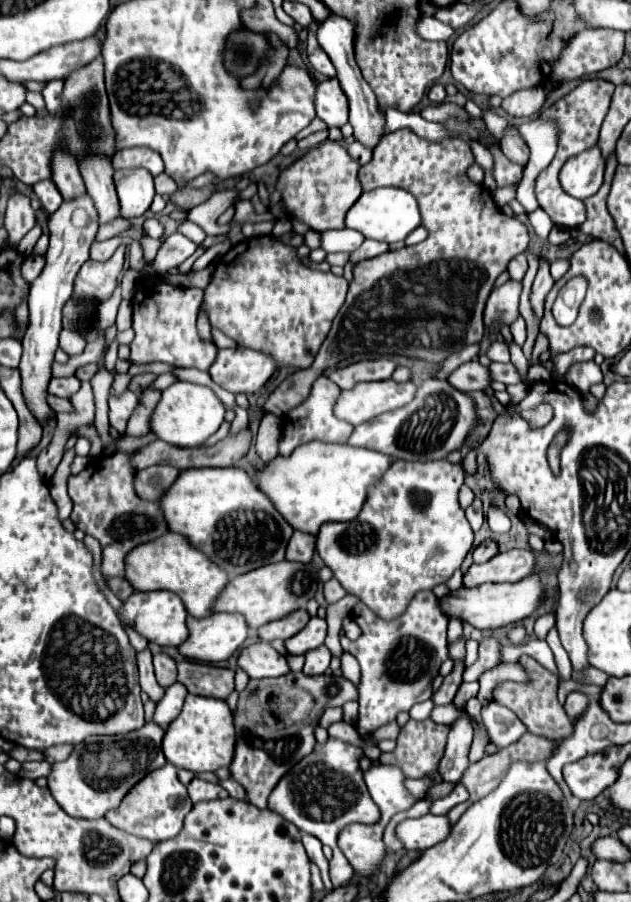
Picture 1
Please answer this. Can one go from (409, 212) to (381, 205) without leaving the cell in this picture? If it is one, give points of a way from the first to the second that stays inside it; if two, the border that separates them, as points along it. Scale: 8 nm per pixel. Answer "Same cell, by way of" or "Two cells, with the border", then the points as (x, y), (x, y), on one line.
Same cell, by way of (395, 209)

